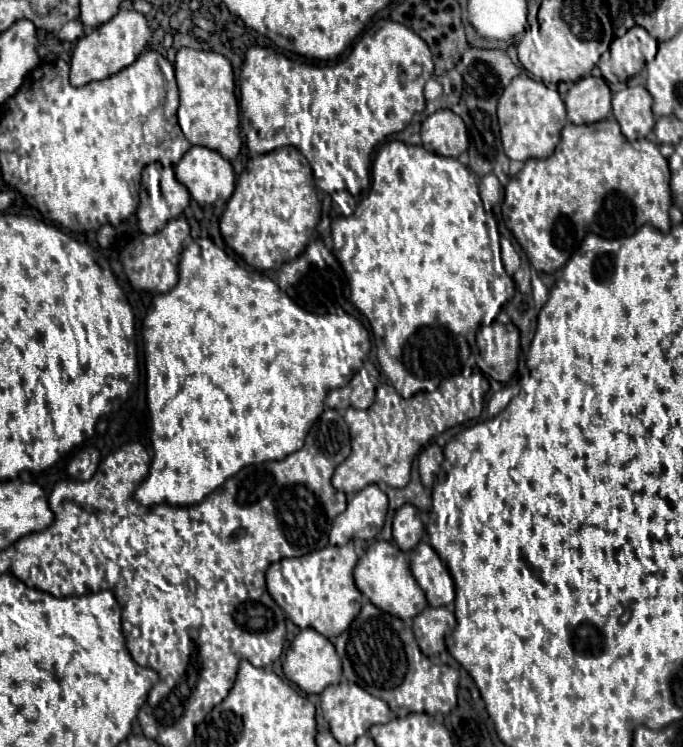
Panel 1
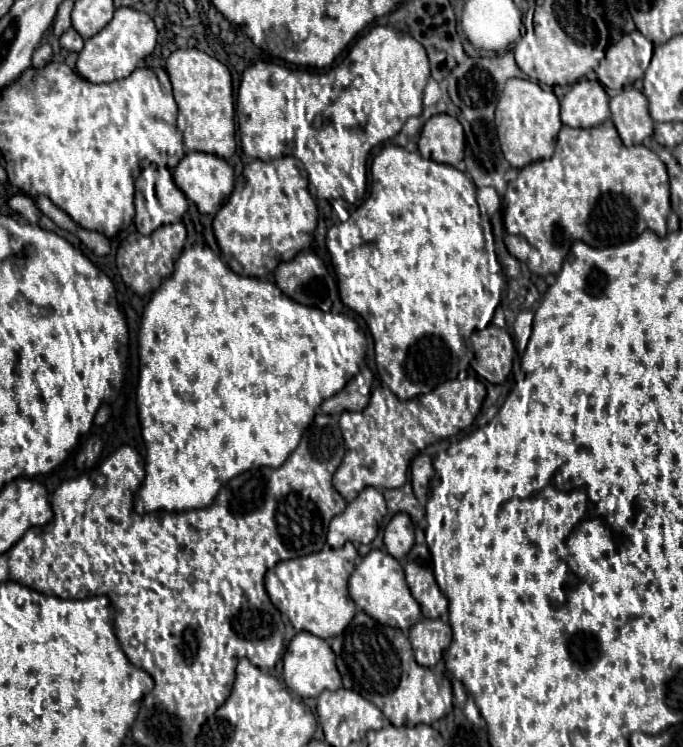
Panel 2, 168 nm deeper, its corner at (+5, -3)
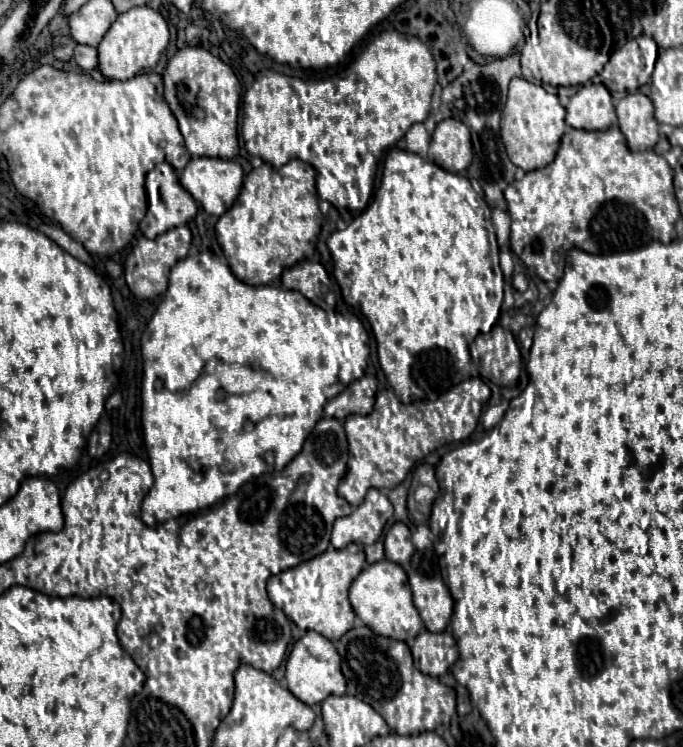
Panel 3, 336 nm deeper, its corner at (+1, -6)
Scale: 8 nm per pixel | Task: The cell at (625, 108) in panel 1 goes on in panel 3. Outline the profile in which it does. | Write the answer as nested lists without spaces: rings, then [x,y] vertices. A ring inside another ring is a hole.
[[[640,92],[628,94],[618,102],[616,116],[632,152],[654,148],[658,142],[658,122],[654,118],[654,106],[648,96]]]

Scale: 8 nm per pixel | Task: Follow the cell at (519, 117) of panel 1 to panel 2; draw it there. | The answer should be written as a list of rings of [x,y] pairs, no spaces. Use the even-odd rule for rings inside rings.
[[[508,79],[496,107],[496,133],[506,161],[522,169],[528,163],[550,159],[560,131],[560,105],[552,91],[544,91],[540,85],[528,79]]]

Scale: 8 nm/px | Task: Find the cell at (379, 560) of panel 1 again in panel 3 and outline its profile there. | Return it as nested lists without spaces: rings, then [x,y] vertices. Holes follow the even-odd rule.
[[[390,560],[374,562],[358,574],[358,578],[350,586],[350,604],[358,614],[358,618],[376,634],[406,642],[412,640],[422,630],[422,620],[412,602],[412,592],[406,572]]]

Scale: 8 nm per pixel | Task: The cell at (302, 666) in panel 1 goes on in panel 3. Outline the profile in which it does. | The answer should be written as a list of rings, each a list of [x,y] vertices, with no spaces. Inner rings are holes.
[[[306,632],[292,648],[286,660],[285,678],[288,690],[304,704],[318,704],[330,695],[346,694],[347,682],[342,676],[342,658],[336,648],[318,632]]]

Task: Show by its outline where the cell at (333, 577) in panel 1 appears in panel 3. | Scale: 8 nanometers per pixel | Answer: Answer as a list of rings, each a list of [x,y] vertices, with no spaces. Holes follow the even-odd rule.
[[[348,544],[342,550],[330,546],[324,554],[270,576],[268,596],[300,630],[314,630],[328,640],[338,640],[354,626],[356,614],[348,600],[348,588],[364,564],[366,556],[360,544]]]

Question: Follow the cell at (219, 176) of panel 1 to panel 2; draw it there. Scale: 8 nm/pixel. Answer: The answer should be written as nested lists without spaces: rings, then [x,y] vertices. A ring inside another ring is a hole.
[[[186,153],[186,157],[174,169],[174,183],[182,189],[182,193],[196,203],[198,211],[204,215],[216,215],[218,209],[228,201],[234,189],[234,169],[228,161],[210,155],[210,153]]]

